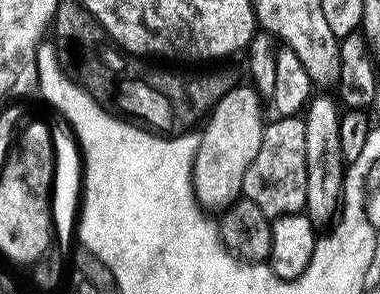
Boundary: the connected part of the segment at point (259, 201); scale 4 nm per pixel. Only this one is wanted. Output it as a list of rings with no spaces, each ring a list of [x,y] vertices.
[[[297,117],[273,119],[263,131],[263,143],[259,143],[259,155],[251,159],[251,167],[243,175],[241,191],[244,200],[255,203],[259,211],[270,219],[299,213],[306,208],[307,163],[305,162],[304,135]]]

